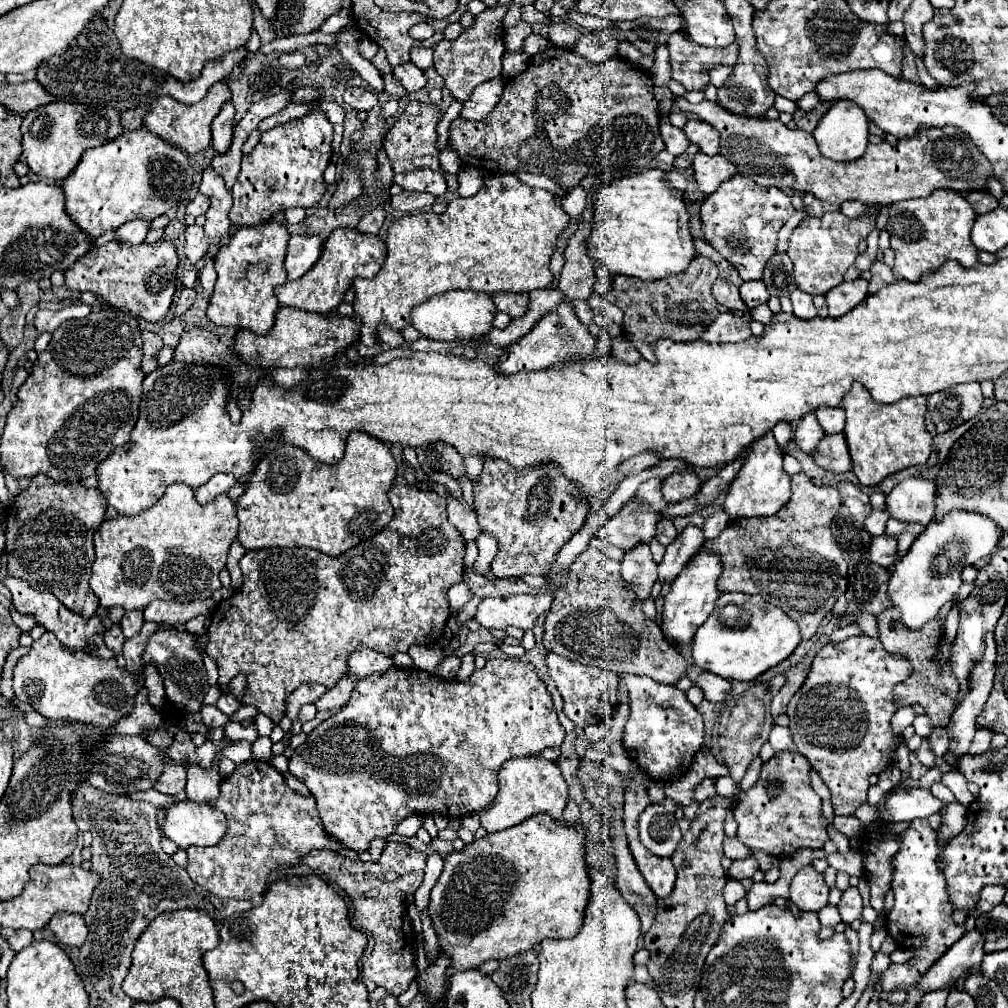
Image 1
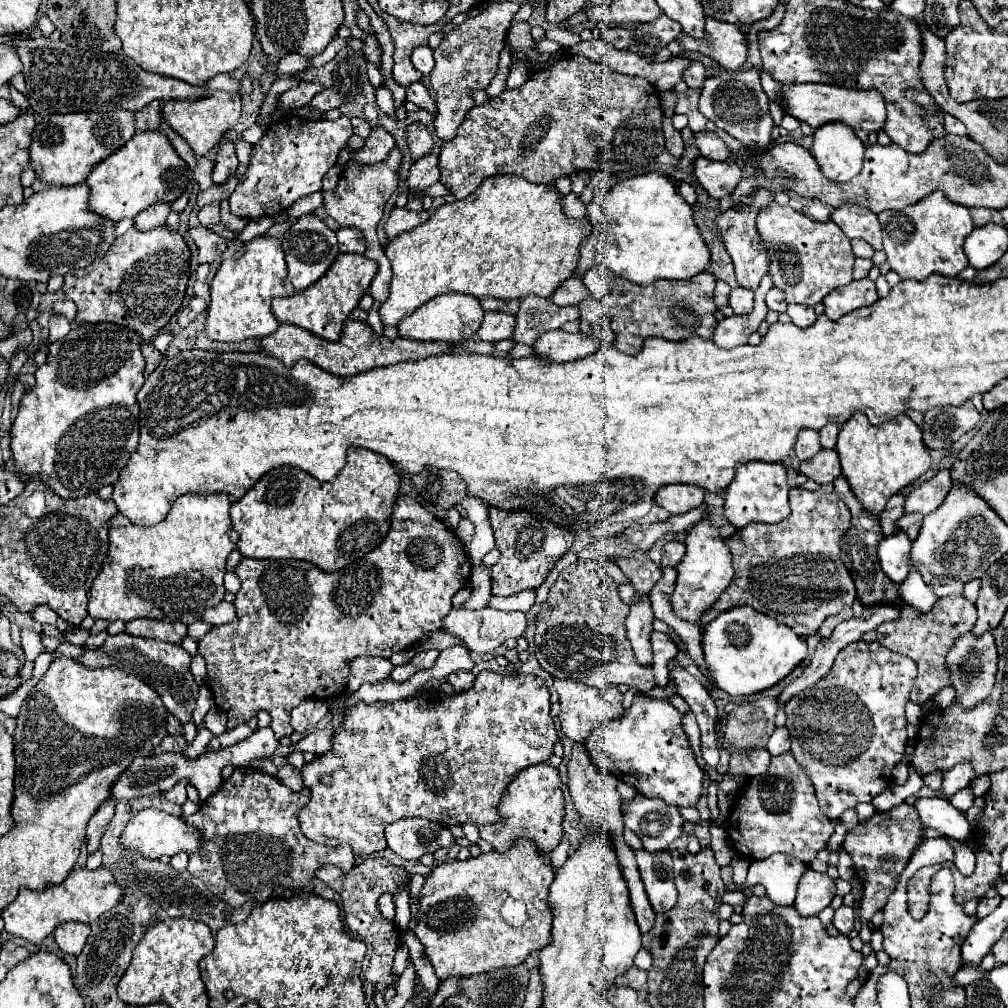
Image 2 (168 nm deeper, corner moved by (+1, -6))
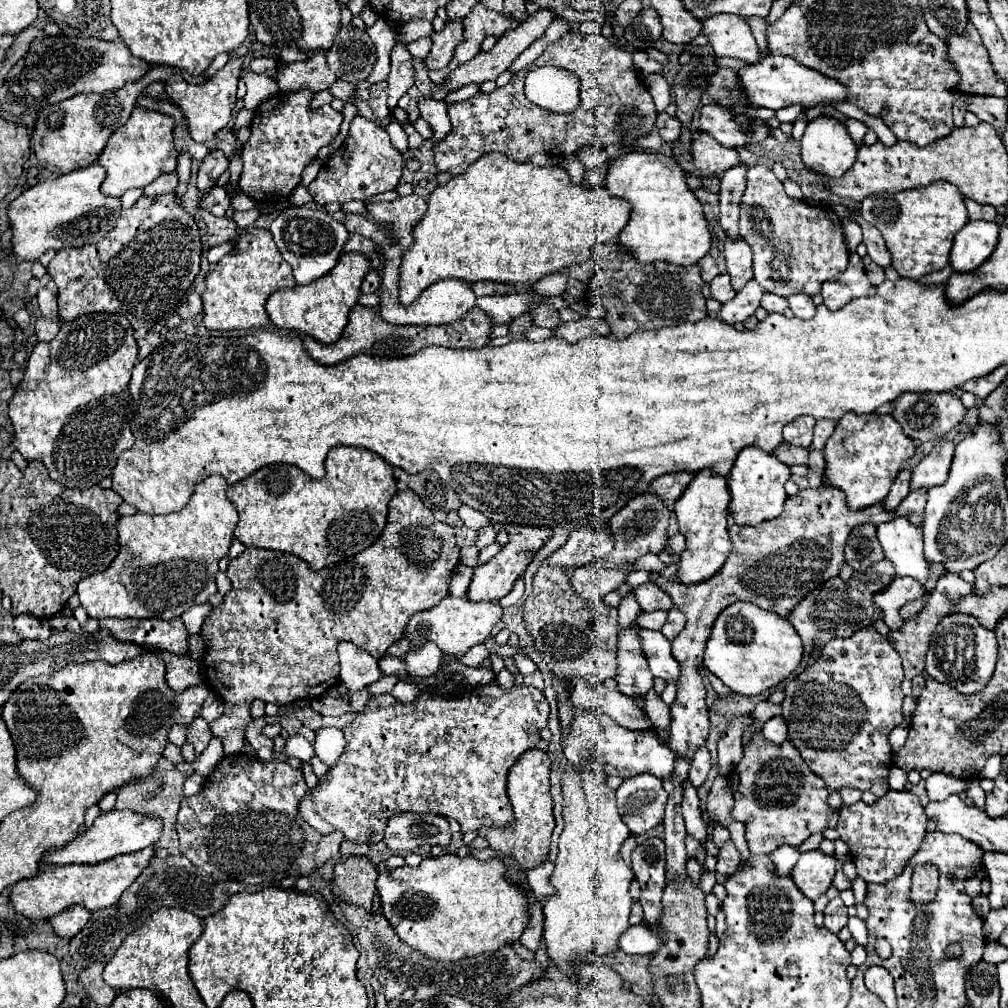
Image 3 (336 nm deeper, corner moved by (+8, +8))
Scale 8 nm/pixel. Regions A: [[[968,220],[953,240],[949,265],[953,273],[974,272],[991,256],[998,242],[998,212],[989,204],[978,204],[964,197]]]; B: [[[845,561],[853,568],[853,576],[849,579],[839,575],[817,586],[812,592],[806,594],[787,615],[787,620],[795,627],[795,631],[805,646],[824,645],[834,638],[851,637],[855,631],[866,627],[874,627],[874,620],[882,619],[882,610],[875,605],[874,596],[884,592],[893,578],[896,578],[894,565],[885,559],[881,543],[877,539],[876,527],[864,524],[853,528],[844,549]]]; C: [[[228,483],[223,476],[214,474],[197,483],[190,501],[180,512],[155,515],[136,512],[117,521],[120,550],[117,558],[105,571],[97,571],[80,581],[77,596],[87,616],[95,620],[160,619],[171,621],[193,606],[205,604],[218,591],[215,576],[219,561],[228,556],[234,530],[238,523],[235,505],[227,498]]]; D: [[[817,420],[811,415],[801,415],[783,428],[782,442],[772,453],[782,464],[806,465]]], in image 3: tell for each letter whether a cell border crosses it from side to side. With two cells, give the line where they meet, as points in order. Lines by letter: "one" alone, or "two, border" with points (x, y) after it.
A: two, border (998, 220), (974, 219), (969, 221)
B: two, border (884, 559), (873, 562), (864, 569), (855, 569), (853, 571)
C: one
D: two, border (782, 441), (793, 446), (807, 447), (809, 449)

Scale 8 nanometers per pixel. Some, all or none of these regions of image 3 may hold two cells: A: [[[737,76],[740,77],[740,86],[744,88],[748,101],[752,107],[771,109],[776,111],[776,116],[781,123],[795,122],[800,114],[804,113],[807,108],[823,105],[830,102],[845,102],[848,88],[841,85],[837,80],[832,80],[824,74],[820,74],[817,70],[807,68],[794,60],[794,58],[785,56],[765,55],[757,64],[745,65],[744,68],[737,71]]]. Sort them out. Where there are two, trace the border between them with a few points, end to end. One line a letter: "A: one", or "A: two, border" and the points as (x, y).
A: two, border (806, 108), (801, 103), (792, 103), (776, 111)

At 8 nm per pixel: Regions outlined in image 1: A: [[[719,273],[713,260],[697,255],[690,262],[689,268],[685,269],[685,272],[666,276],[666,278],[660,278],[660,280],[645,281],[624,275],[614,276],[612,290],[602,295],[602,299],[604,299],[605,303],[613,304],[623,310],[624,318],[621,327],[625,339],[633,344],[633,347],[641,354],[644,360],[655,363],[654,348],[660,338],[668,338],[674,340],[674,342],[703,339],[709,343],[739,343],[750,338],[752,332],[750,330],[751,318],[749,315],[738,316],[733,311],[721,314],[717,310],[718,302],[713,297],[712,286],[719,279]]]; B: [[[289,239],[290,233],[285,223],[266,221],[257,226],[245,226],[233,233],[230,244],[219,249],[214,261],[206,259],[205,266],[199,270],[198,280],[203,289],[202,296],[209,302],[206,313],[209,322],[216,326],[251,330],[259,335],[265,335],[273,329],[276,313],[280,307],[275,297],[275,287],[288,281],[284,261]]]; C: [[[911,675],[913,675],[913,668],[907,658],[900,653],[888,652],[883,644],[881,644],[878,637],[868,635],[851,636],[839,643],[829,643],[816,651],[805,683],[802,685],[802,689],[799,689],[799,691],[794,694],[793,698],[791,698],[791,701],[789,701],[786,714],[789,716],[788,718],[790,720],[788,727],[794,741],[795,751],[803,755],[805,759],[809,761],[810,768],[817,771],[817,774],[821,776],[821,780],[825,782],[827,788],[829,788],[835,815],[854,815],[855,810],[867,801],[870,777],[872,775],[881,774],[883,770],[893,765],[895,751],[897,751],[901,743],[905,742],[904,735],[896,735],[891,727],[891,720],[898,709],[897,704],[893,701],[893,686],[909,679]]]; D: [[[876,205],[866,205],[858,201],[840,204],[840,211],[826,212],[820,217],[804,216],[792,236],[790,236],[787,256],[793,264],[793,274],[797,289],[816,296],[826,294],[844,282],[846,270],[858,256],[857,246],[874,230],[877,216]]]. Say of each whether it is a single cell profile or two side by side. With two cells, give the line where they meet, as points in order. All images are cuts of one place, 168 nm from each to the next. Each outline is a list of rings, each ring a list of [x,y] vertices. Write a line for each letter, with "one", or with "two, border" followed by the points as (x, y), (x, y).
A: two, border (719, 312), (716, 318), (700, 334), (700, 338)
B: two, border (214, 261), (215, 282), (208, 301)
C: one
D: two, border (868, 205), (864, 214), (856, 218), (849, 218), (839, 211)

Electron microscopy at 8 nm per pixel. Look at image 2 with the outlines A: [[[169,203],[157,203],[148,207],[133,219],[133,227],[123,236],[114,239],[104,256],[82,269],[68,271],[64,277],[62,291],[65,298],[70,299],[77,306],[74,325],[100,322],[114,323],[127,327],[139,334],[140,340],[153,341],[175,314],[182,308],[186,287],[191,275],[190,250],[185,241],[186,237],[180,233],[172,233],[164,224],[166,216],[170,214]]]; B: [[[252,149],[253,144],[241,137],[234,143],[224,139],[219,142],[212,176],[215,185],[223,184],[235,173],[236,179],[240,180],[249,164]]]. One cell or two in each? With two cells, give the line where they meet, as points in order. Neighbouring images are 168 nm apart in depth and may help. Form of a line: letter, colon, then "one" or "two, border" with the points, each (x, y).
A: two, border (163, 225), (147, 231), (133, 227)
B: two, border (234, 143), (238, 161), (235, 172)

